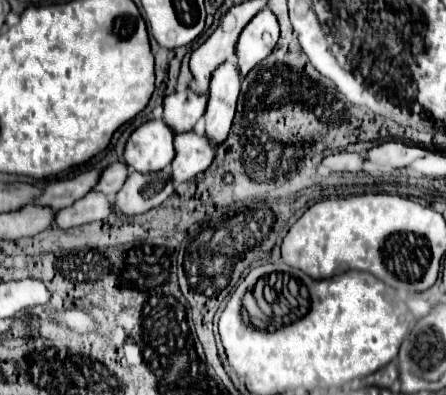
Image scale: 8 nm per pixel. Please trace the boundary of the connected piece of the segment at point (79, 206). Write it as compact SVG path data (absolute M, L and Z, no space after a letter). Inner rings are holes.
M90 192L86 198L74 202L70 208L62 208L56 214L56 226L58 228L74 228L80 224L104 220L114 212L114 200L110 200L106 194Z

